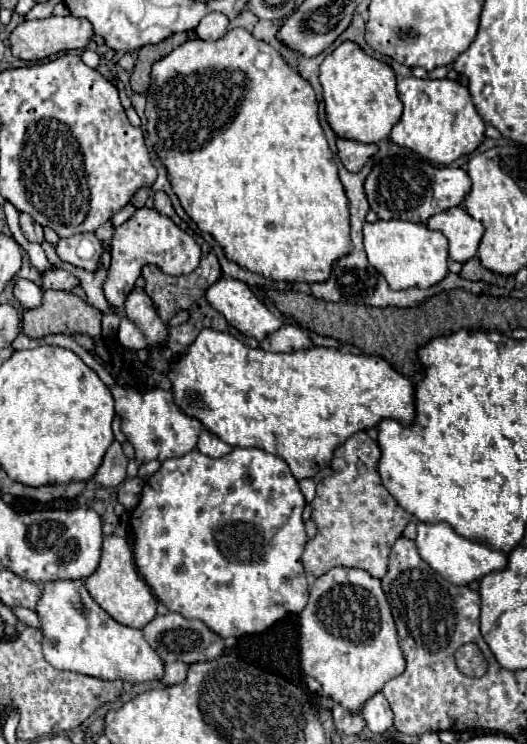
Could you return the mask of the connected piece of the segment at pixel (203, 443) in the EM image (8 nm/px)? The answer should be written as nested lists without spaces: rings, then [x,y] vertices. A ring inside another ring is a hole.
[[[202,430],[200,438],[198,438],[198,450],[210,458],[222,458],[224,454],[228,454],[232,450],[230,444],[222,442],[220,438],[216,438],[214,434],[210,434],[208,430]]]

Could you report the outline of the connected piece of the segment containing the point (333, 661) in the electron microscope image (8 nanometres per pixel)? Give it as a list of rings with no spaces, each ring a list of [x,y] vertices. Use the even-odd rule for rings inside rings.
[[[332,568],[316,578],[310,590],[306,608],[300,612],[300,666],[302,670],[322,684],[326,696],[336,700],[350,712],[360,712],[362,704],[382,686],[404,672],[404,656],[398,646],[394,618],[388,600],[380,588],[380,580],[358,568]]]

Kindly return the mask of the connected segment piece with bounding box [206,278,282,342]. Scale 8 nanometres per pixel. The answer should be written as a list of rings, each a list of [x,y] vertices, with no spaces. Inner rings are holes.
[[[222,278],[218,280],[216,284],[212,284],[208,290],[206,290],[206,300],[210,302],[212,308],[216,308],[218,312],[224,314],[224,318],[236,328],[240,330],[242,334],[246,336],[254,336],[258,342],[264,340],[264,336],[276,332],[276,328],[282,328],[282,320],[278,314],[274,314],[250,288],[248,284],[244,282],[238,282],[234,278]]]

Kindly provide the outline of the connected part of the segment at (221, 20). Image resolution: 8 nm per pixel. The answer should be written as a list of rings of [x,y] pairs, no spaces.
[[[220,12],[206,14],[196,28],[196,36],[202,40],[218,40],[226,32],[228,32],[228,18]]]

